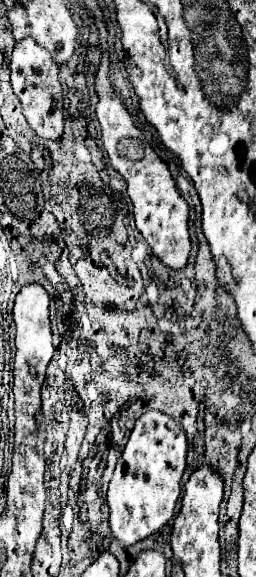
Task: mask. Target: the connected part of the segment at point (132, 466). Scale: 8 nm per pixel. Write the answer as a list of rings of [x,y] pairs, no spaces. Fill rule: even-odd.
[[[150,410],[136,420],[108,486],[108,522],[112,536],[122,546],[132,546],[170,522],[180,496],[180,480],[186,470],[186,452],[188,442],[184,428],[172,416]]]

